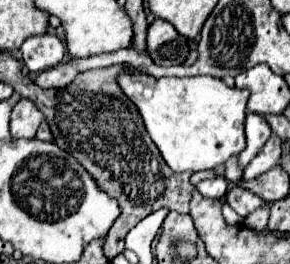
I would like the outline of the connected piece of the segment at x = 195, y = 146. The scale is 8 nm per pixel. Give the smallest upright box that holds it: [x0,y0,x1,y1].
[116,72,250,172]

